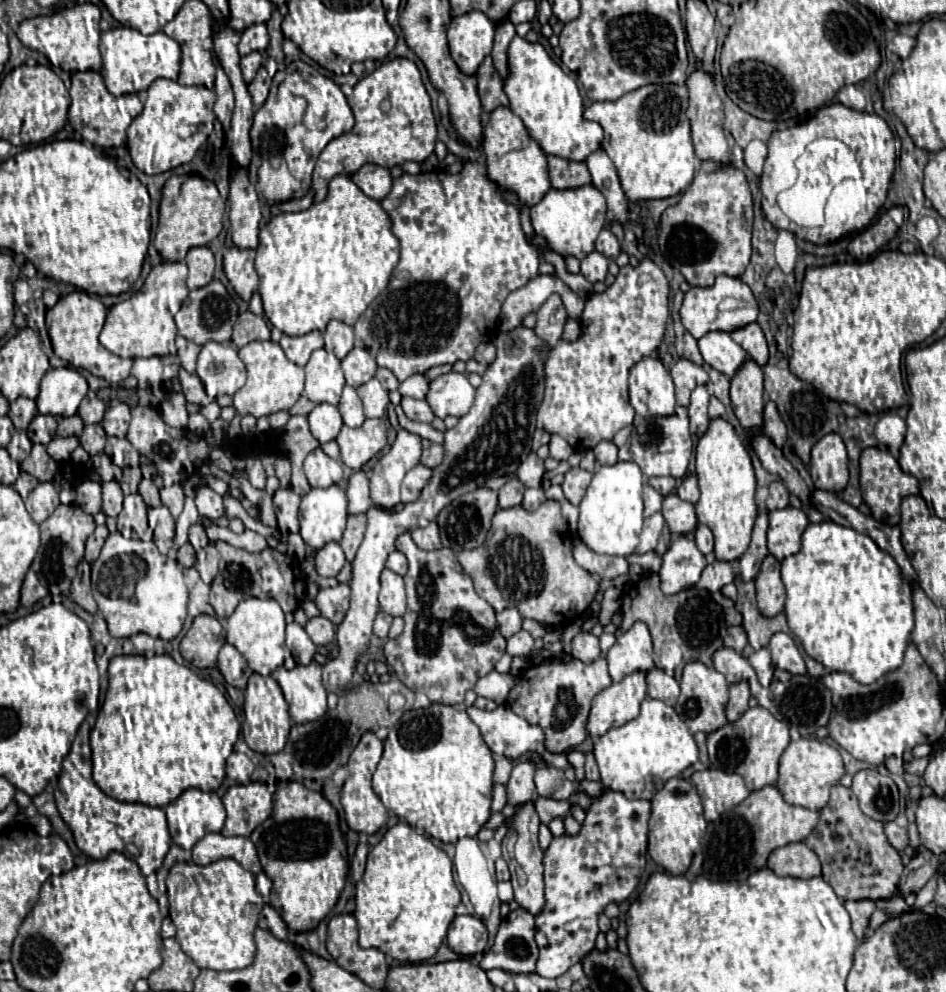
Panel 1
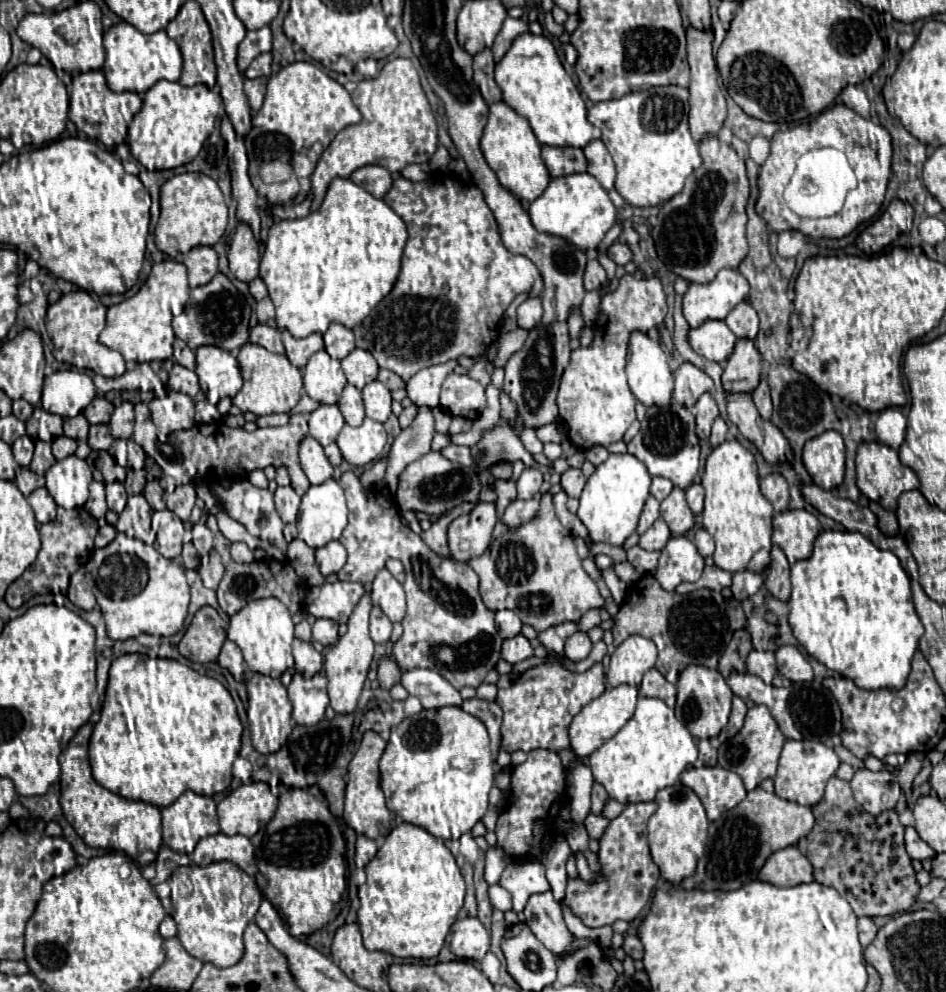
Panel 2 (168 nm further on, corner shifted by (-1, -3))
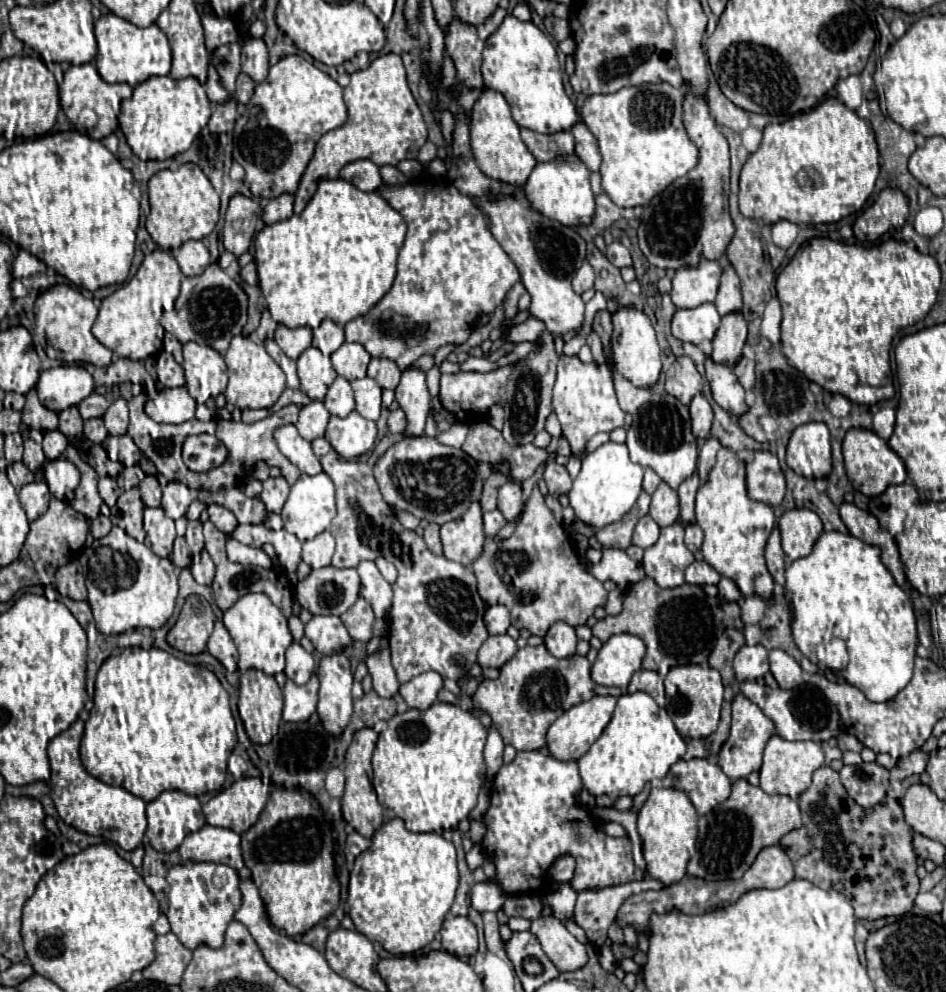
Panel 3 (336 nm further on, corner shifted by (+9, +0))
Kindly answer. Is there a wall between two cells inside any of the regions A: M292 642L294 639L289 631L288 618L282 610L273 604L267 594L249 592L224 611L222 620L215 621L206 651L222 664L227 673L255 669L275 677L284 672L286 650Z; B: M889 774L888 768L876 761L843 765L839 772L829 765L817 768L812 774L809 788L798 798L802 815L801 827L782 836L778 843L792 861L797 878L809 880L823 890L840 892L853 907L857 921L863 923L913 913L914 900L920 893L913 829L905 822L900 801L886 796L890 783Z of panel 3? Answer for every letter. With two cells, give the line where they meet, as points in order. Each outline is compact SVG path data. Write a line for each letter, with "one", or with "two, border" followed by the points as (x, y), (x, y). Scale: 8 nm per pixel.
A: two, border (222, 620), (222, 624), (236, 647), (238, 670)
B: two, border (839, 772), (840, 783), (844, 789), (863, 807), (871, 807), (886, 796)

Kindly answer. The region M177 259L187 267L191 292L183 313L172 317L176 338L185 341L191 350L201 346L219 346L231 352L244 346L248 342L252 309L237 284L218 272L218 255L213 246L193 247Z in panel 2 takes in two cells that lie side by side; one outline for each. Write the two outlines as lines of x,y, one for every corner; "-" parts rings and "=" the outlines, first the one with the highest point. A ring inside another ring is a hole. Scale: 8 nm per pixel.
213,246
193,247
177,259
187,267
188,283
192,289
207,285
218,272
218,255
=
217,272
207,285
191,288
190,291
183,313
172,317
172,328
176,338
185,341
191,350
201,346
219,346
231,352
248,342
252,309
235,282

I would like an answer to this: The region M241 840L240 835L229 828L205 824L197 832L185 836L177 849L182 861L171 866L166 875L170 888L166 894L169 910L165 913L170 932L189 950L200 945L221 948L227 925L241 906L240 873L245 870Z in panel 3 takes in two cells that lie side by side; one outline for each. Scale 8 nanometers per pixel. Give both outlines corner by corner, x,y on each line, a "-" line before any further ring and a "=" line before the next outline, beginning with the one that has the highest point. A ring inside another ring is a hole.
205,824
185,836
177,849
182,861
214,862
230,866
240,873
245,870
240,835
229,828
=
189,860
171,866
166,875
170,888
166,894
166,897
169,896
169,910
166,909
165,913
170,932
185,948
195,950
200,945
221,948
227,925
234,920
234,914
241,906
241,878
240,872
234,868
214,862

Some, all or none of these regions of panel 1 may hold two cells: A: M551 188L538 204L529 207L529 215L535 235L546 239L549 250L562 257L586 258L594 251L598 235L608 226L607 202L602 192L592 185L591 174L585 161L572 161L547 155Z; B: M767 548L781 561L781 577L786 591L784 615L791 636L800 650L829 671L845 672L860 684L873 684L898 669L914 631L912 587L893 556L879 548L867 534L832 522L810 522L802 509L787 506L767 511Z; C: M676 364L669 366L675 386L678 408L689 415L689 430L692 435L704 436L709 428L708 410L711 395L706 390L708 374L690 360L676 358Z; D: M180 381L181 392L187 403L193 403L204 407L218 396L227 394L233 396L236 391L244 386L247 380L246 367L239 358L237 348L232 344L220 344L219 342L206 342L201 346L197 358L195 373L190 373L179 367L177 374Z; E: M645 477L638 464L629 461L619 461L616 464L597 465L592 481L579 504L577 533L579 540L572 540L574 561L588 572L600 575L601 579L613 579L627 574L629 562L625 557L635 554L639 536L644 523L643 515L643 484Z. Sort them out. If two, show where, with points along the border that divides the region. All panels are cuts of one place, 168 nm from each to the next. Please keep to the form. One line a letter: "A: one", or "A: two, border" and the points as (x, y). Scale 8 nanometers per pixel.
A: two, border (591, 183), (584, 183), (577, 187), (551, 187)
B: two, border (810, 523), (801, 536), (799, 550), (786, 556), (781, 561)
C: two, border (705, 385), (700, 384), (690, 394), (689, 404), (685, 409)
D: two, border (196, 373), (206, 395), (211, 400)
E: two, border (579, 540), (598, 553), (624, 557)

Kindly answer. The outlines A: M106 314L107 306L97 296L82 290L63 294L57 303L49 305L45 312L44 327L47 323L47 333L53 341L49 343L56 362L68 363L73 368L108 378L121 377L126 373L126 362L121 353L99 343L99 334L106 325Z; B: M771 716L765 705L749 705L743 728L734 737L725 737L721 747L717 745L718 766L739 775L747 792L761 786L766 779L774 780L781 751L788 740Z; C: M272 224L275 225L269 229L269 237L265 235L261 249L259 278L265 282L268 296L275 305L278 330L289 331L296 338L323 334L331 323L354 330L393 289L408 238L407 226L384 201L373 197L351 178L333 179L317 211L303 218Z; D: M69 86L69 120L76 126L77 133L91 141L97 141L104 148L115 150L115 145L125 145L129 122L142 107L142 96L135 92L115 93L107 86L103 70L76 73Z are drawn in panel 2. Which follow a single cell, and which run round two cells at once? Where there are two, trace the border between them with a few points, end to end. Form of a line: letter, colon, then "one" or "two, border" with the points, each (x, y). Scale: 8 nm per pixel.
A: one
B: one
C: one
D: one

